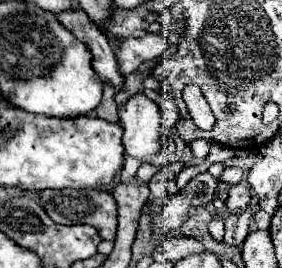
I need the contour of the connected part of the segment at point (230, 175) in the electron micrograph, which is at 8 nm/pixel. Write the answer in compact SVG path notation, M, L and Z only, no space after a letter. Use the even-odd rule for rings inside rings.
M226 167L226 169L222 171L222 175L218 177L218 181L220 181L220 183L228 183L228 185L236 185L236 183L240 183L242 175L244 175L242 169L238 169L238 167Z

